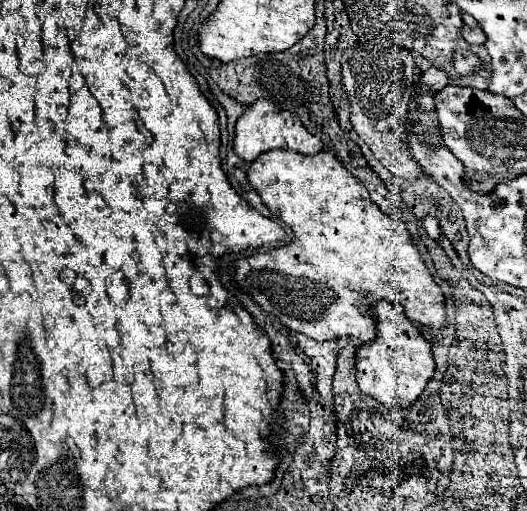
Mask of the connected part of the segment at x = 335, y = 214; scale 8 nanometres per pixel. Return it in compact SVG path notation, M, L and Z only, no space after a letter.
M287 149L265 151L251 163L247 177L271 213L281 217L295 235L293 243L285 247L237 261L235 279L239 289L251 295L251 299L267 313L275 313L289 329L305 333L317 341L357 337L361 343L371 343L375 339L375 321L369 317L369 307L381 299L401 305L405 315L419 325L431 329L445 327L445 297L419 257L411 233L401 225L401 239L393 239L395 219L371 201L369 191L337 161L333 153L319 151L315 155L301 155Z

